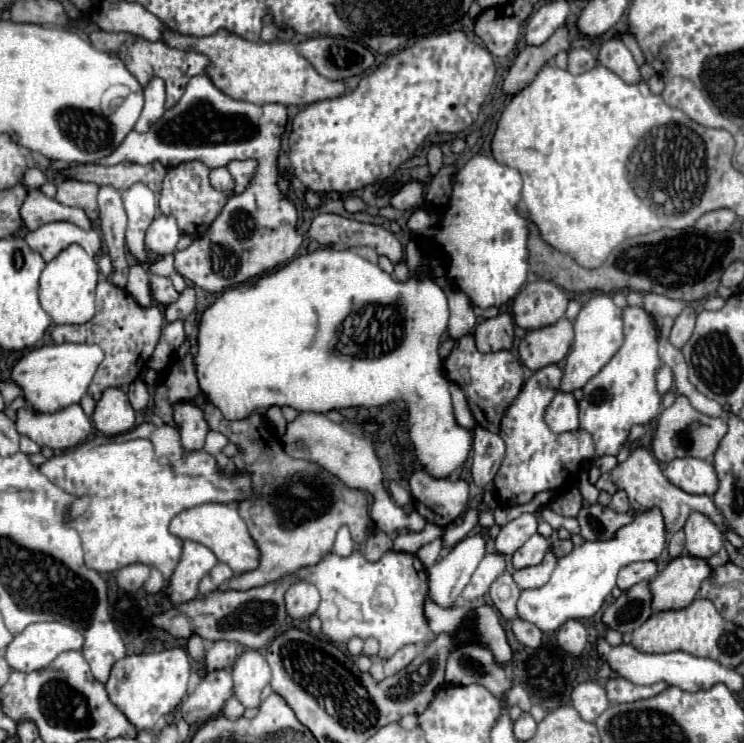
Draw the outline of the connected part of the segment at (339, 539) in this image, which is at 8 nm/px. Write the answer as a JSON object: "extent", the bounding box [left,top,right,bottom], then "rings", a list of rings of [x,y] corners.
{"extent":[334,530,354,556],"rings":[[[340,530],[338,536],[336,536],[336,544],[334,544],[334,552],[338,556],[350,556],[354,552],[354,546],[352,546],[352,540],[350,536],[342,536],[346,530]]]}

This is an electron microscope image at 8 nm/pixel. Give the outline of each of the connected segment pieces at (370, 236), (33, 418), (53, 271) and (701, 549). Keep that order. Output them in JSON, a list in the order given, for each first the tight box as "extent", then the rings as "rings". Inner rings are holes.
[{"extent":[308,212,402,264],"rings":[[[320,212],[308,230],[308,238],[320,242],[322,246],[342,244],[348,248],[356,246],[370,246],[378,254],[386,254],[394,264],[402,260],[402,246],[394,238],[390,230],[382,226],[364,224],[352,218],[344,218],[340,214],[324,214]]]},{"extent":[16,404,92,450],"rings":[[[72,404],[56,414],[36,414],[36,410],[24,406],[16,410],[16,430],[40,446],[68,450],[86,440],[92,424],[80,404]]]},{"extent":[40,244,98,324],"rings":[[[72,244],[64,248],[54,260],[46,264],[40,276],[40,304],[48,312],[54,324],[84,324],[88,322],[94,312],[94,290],[98,282],[98,262],[96,258],[88,256],[84,248]]]},{"extent":[684,514,724,558],"rings":[[[690,514],[686,526],[684,526],[684,534],[686,534],[686,550],[696,556],[696,558],[712,558],[724,544],[722,544],[722,534],[716,528],[716,524],[712,524],[712,520],[708,520],[704,514]]]}]

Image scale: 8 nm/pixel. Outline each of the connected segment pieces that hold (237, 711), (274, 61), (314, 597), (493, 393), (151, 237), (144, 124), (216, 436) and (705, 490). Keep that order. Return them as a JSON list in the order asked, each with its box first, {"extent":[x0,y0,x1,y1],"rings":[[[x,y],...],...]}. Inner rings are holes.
[{"extent":[224,698,244,720],"rings":[[[230,698],[230,700],[226,702],[226,706],[224,706],[224,714],[226,714],[228,718],[232,718],[232,720],[240,718],[242,712],[244,712],[244,706],[242,706],[236,698]]]},{"extent":[164,30,346,106],"rings":[[[218,30],[206,38],[184,36],[178,32],[166,32],[164,42],[172,48],[194,50],[206,54],[210,58],[208,76],[226,96],[234,100],[246,100],[252,104],[282,104],[282,106],[304,106],[328,98],[338,98],[346,92],[346,84],[342,80],[328,80],[320,76],[314,66],[302,58],[292,42],[248,42],[240,36]]]},{"extent":[286,580,320,620],"rings":[[[298,580],[286,592],[286,610],[296,620],[310,618],[318,610],[318,604],[320,604],[320,594],[316,586],[310,582]]]},{"extent":[444,334,524,432],"rings":[[[466,334],[456,340],[450,356],[444,360],[444,374],[450,382],[456,382],[464,390],[476,424],[482,428],[488,428],[490,432],[500,430],[500,420],[508,404],[518,396],[524,382],[522,364],[518,358],[512,356],[512,352],[502,350],[502,352],[482,354],[474,348],[472,334]]]},{"extent":[146,216,180,256],"rings":[[[158,216],[146,232],[146,246],[150,252],[164,256],[164,254],[172,254],[176,250],[178,238],[180,238],[180,230],[178,230],[176,218]]]},{"extent":[134,78,166,132],"rings":[[[152,78],[144,88],[144,110],[134,126],[136,132],[146,132],[164,114],[164,100],[166,100],[164,80]]]},{"extent":[204,432,228,456],"rings":[[[208,432],[206,442],[204,442],[204,450],[212,456],[218,456],[222,452],[222,448],[228,444],[228,438],[222,432]]]},{"extent":[666,458,718,496],"rings":[[[696,458],[672,460],[666,466],[666,478],[688,494],[714,496],[718,488],[718,480],[716,480],[716,472],[712,464],[706,460],[696,460]]]}]

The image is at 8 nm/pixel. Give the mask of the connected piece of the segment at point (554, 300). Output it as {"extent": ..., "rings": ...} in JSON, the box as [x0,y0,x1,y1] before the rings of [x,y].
{"extent":[514,280,568,330],"rings":[[[546,280],[528,282],[514,300],[514,322],[524,330],[536,330],[554,324],[566,312],[568,296],[560,286]]]}

